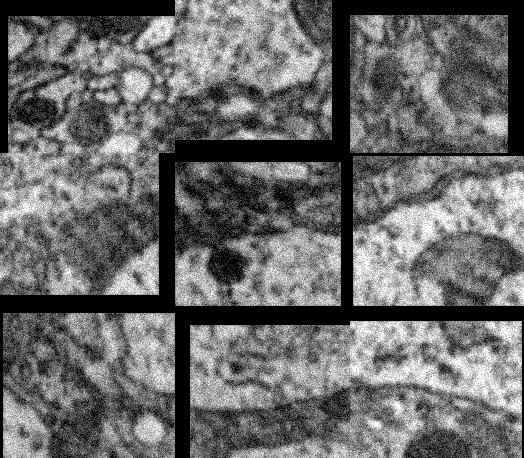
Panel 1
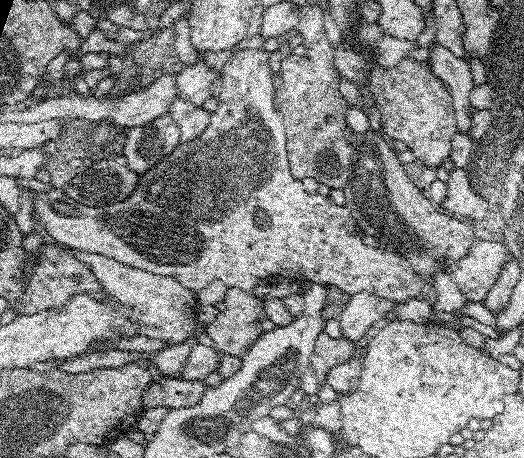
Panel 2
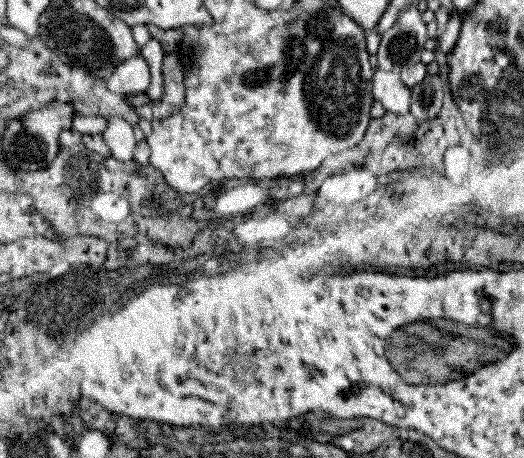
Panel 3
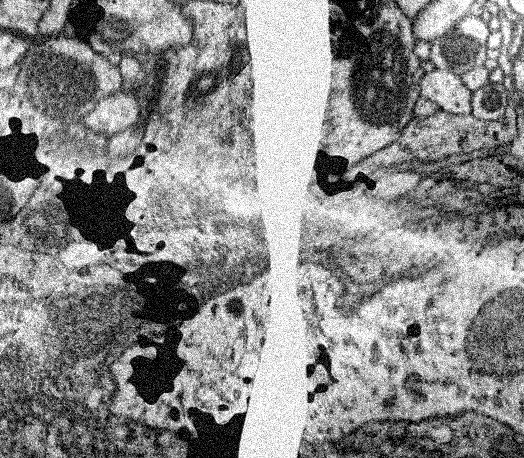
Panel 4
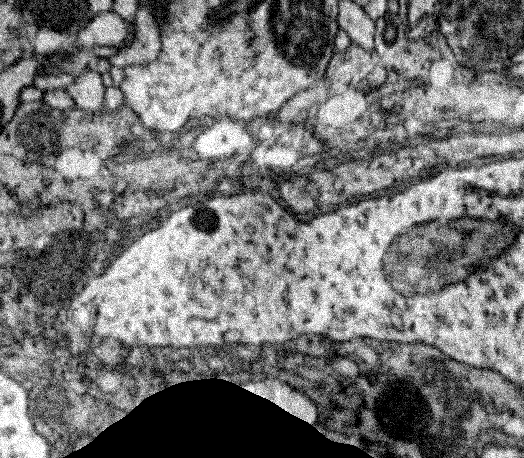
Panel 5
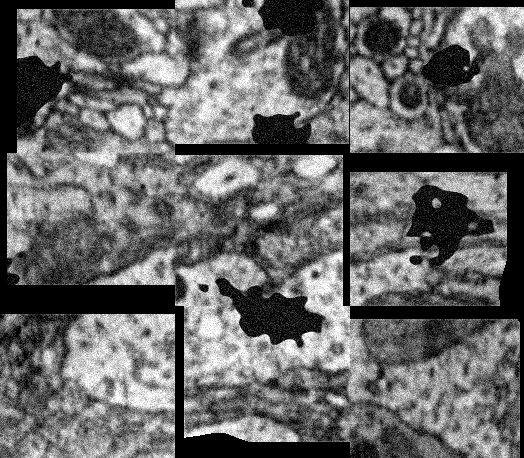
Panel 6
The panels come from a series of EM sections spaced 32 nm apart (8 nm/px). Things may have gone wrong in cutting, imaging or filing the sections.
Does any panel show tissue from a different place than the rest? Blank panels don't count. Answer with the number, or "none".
2

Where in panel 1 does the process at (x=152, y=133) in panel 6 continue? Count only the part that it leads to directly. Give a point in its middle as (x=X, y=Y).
(x=158, y=94)

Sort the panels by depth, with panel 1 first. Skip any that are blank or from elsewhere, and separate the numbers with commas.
1, 3, 5, 6, 4

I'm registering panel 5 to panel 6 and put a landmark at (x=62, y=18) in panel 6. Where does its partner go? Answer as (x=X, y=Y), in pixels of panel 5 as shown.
(x=26, y=0)

